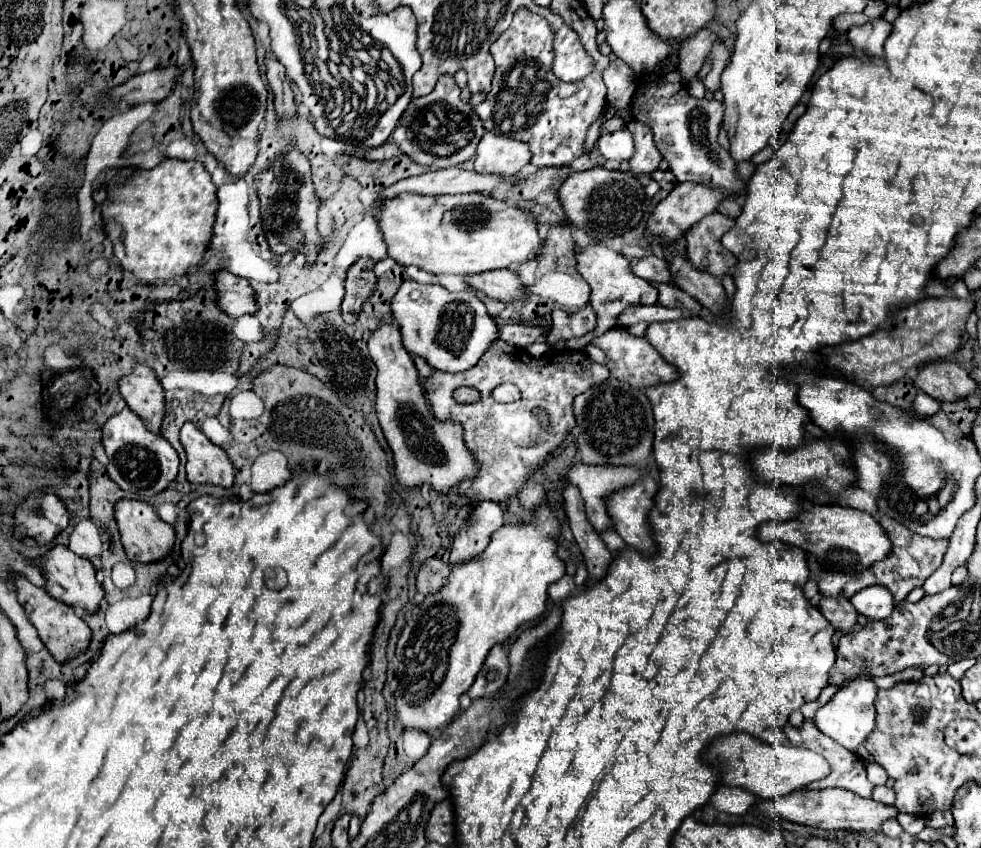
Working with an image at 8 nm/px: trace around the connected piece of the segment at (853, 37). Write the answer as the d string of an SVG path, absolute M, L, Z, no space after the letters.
M880 18L870 20L868 24L862 26L852 26L848 30L848 42L854 46L858 54L864 52L864 56L870 58L882 58L884 56L884 42L886 36L890 34L892 26Z

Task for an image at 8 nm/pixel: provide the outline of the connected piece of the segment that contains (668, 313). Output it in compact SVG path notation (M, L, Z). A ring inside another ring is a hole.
M654 304L654 306L632 306L620 316L618 324L620 326L632 326L636 322L670 322L670 320L680 320L682 316L684 316L684 310L664 308L660 304Z

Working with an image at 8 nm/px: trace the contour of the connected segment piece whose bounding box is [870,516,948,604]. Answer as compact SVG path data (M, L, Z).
M878 516L878 522L892 542L892 552L884 560L870 566L870 574L874 576L872 584L880 584L880 586L888 588L894 596L894 604L900 604L902 600L906 600L906 596L912 588L922 586L924 580L942 564L942 558L948 548L948 540L930 540L930 538L916 536L904 524L900 524L898 520L892 520L888 516Z

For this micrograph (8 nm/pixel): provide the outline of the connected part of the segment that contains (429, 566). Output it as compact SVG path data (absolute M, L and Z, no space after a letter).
M428 558L418 574L416 574L416 588L420 594L430 594L436 592L436 588L442 588L446 578L448 578L450 566L444 564L440 558Z

